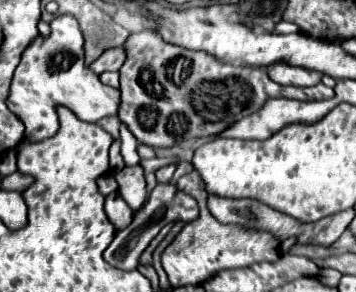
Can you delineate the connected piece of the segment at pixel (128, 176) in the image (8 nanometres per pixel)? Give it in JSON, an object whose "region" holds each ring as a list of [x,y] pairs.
{"region":[[[126,166],[114,174],[122,198],[128,202],[132,210],[138,210],[146,198],[146,182],[140,166]]]}

